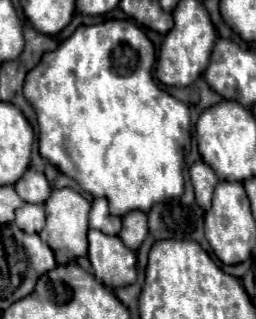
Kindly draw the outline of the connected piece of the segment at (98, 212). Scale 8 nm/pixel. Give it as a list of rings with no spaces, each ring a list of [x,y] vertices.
[[[94,199],[92,201],[90,227],[92,229],[100,229],[102,233],[108,233],[108,235],[118,235],[120,217],[116,217],[116,215],[112,215],[108,211],[108,201],[106,199]]]

